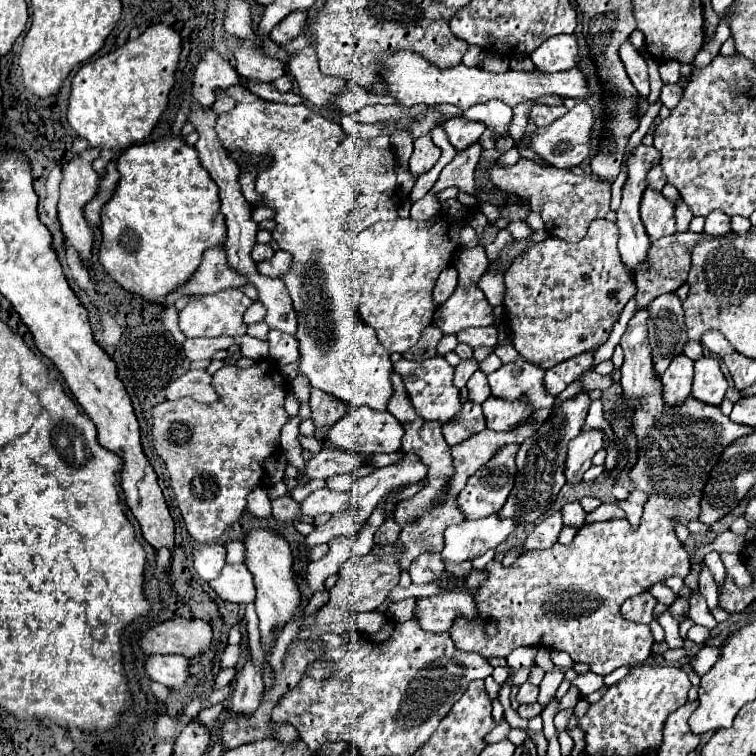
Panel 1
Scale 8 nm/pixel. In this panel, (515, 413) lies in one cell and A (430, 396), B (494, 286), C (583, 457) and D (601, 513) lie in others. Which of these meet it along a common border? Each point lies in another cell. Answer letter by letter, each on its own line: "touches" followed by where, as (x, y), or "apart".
A: apart
B: apart
C: apart
D: apart

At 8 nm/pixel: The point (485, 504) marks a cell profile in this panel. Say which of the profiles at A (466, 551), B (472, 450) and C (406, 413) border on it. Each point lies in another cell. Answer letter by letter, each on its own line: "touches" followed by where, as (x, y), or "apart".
A: touches (483, 516)
B: touches (486, 463)
C: touches (461, 508)

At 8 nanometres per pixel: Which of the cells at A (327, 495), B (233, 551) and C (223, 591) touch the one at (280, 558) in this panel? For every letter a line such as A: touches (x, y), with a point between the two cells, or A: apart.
A: apart
B: touches (245, 551)
C: touches (253, 580)

